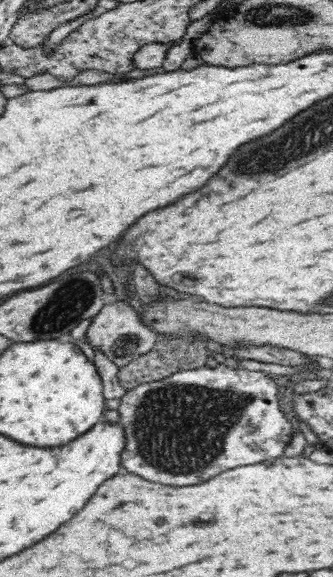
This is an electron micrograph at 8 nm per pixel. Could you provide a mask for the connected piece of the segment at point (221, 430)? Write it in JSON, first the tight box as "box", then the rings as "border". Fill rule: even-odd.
{"box":[117,363,292,486],"border":[[[225,363],[181,370],[157,381],[139,383],[120,398],[117,411],[126,434],[126,445],[120,454],[123,471],[169,486],[201,484],[225,470],[281,457],[292,439],[291,424],[279,409],[277,383],[265,372],[230,368]]]}

